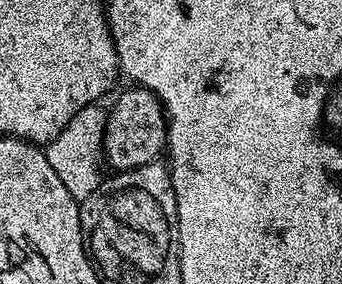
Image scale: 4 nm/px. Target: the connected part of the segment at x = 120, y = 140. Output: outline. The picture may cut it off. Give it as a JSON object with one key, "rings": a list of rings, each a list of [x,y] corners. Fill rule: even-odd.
{"rings":[[[133,85],[128,89],[130,91],[125,91],[118,97],[113,112],[105,115],[103,159],[117,173],[158,162],[167,147],[165,110],[159,97],[145,87]]]}

